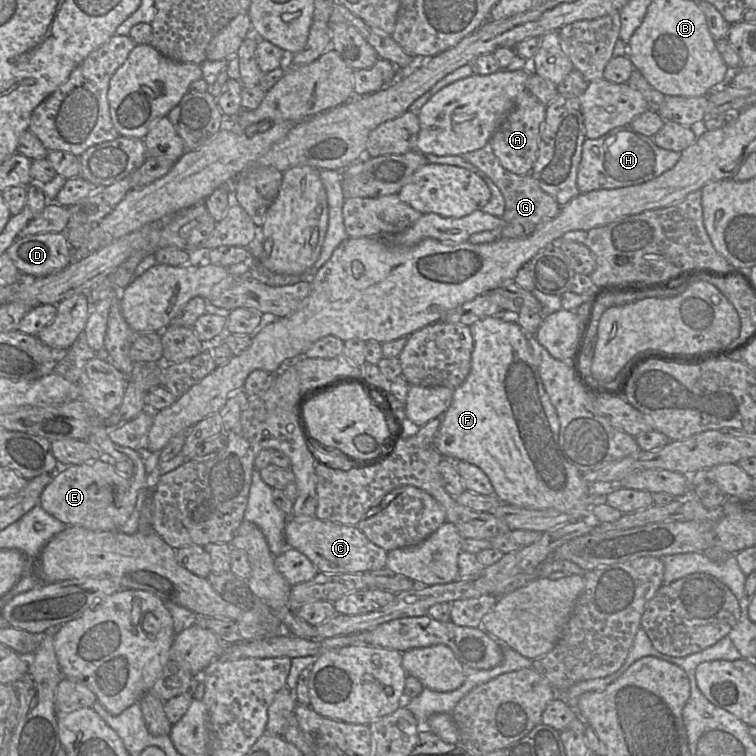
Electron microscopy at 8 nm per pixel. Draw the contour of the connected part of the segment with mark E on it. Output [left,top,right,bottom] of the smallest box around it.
[39,427,151,531]

